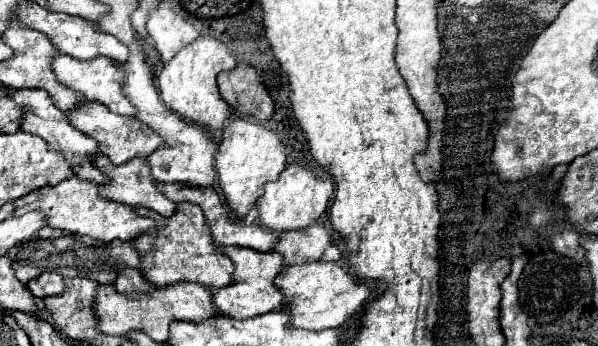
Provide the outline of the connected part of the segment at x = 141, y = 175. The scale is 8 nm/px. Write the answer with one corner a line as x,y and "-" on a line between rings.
95,155
95,167
103,169
103,173
111,177
111,183
99,185
99,195
101,197
113,199
113,201
119,201
119,203
125,203
125,205
131,205
131,207
147,207
151,211
157,211
163,217
171,217
175,213
175,209
177,209
175,203
169,201
157,189
157,183
155,183
155,179
151,175
151,167
149,167
147,159
137,157
137,159
131,159
131,161
123,163
123,165
115,165
115,163
111,163
111,159
107,155

